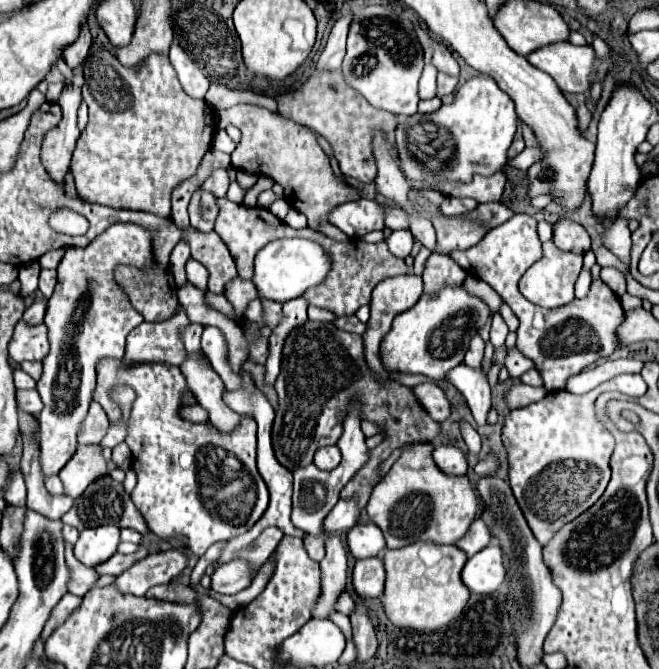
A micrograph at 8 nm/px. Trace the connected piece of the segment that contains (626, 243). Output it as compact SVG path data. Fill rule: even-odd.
M617 219L613 225L607 227L607 231L601 233L601 243L621 261L629 267L629 255L631 255L631 233L627 229L627 219Z

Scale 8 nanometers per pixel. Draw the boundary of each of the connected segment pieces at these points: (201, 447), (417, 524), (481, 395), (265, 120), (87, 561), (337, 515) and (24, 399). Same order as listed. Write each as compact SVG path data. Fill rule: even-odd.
M103 357L97 363L97 389L93 399L105 409L109 423L121 419L119 407L109 399L109 389L113 385L129 385L137 393L125 437L125 443L133 453L131 467L137 473L137 487L133 489L131 499L157 537L187 537L189 553L201 557L213 543L233 539L259 521L269 505L269 493L255 465L257 423L253 419L241 417L241 423L233 433L221 433L211 423L183 421L177 415L177 409L181 407L187 383L179 373L179 367L163 363L131 365L131 369L123 369L123 359ZM229 453L239 461L237 471L231 471L225 465ZM225 497L235 497L235 525L219 515L225 511L227 503L233 501Z
M431 443L411 445L371 493L367 515L383 531L389 549L399 549L415 541L455 543L467 533L471 521L479 513L479 497L469 479L439 471L431 453Z
M461 363L447 375L447 381L451 381L465 395L477 425L485 425L487 413L491 409L491 389L487 381L487 371L483 367L473 369Z
M235 105L225 111L217 111L217 125L225 127L233 123L241 129L241 141L231 153L231 165L249 173L271 177L275 183L285 187L285 201L293 205L299 213L307 217L307 227L319 229L321 221L329 219L331 209L347 201L357 201L361 195L355 187L343 185L331 169L329 157L317 143L317 137L311 129L285 119L279 113L273 113L257 105Z
M115 525L83 529L75 543L75 557L87 567L95 567L101 565L101 561L113 557L117 553L117 545L119 545L119 527Z
M339 501L327 515L327 521L323 521L323 527L327 531L347 531L355 525L357 517L359 517L357 501Z
M19 389L17 391L17 407L25 413L41 413L43 403L37 389Z

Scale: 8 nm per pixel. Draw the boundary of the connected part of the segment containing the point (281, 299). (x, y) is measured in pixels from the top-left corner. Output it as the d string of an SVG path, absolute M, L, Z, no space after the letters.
M277 239L267 243L255 255L255 271L253 271L253 285L259 293L259 299L271 299L277 303L285 303L289 299L301 297L309 287L319 285L331 269L329 255L309 239Z

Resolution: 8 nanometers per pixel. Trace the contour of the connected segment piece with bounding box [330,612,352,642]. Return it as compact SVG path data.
M335 612L331 615L330 620L342 630L347 642L352 637L352 625L349 616L340 612Z

